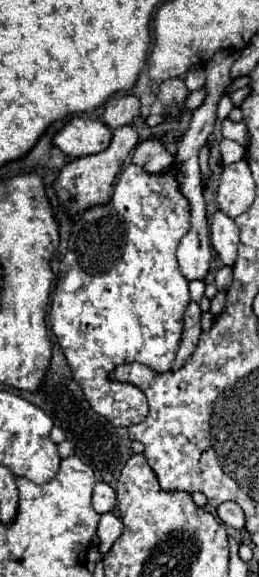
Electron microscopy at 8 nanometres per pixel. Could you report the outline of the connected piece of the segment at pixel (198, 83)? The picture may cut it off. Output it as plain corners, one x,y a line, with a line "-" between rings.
191,68
191,70
187,72
185,84
187,84
189,90
203,88
203,86
205,86
205,72
203,72
203,68

